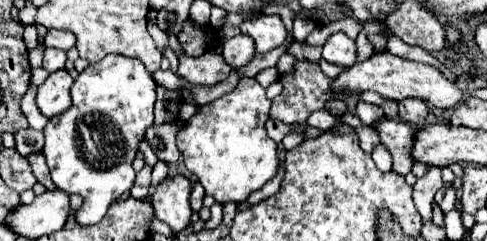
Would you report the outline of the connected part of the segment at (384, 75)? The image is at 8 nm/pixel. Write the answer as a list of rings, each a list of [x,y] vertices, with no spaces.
[[[375,52],[375,56],[371,56],[369,60],[353,64],[351,68],[341,72],[331,82],[331,88],[337,92],[341,92],[341,90],[351,90],[351,92],[373,90],[373,92],[377,92],[385,98],[393,98],[393,100],[421,98],[421,100],[427,100],[439,108],[453,108],[463,98],[463,92],[457,88],[457,84],[451,80],[445,80],[437,68],[433,68],[429,64],[403,60],[389,52]]]

